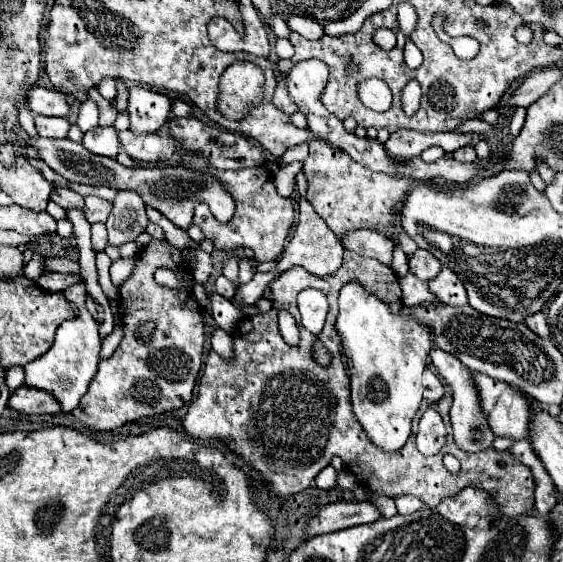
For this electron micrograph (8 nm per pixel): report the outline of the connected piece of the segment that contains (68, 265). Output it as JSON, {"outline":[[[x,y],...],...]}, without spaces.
{"outline":[[[45,258],[43,260],[45,272],[65,272],[65,274],[79,274],[79,264],[67,258]]]}

